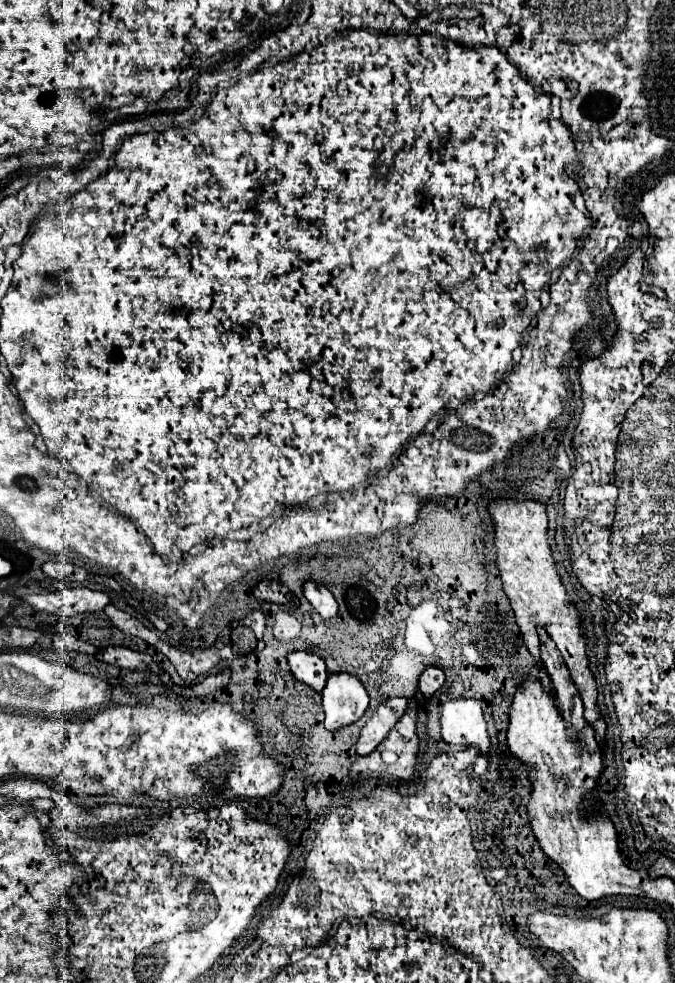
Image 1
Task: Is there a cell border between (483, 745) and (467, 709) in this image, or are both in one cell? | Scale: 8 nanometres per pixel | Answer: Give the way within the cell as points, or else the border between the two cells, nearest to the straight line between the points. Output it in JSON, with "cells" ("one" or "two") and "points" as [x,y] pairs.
{"cells":"one","points":[[475,727]]}

